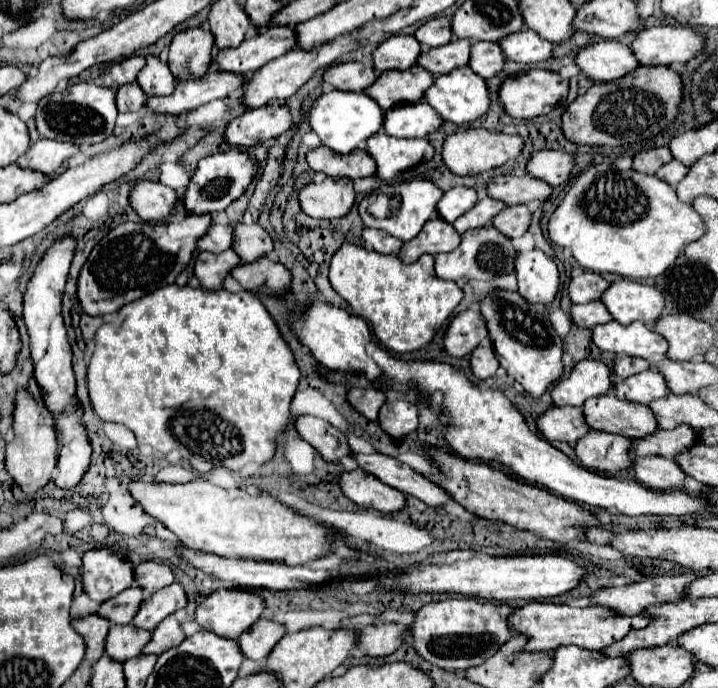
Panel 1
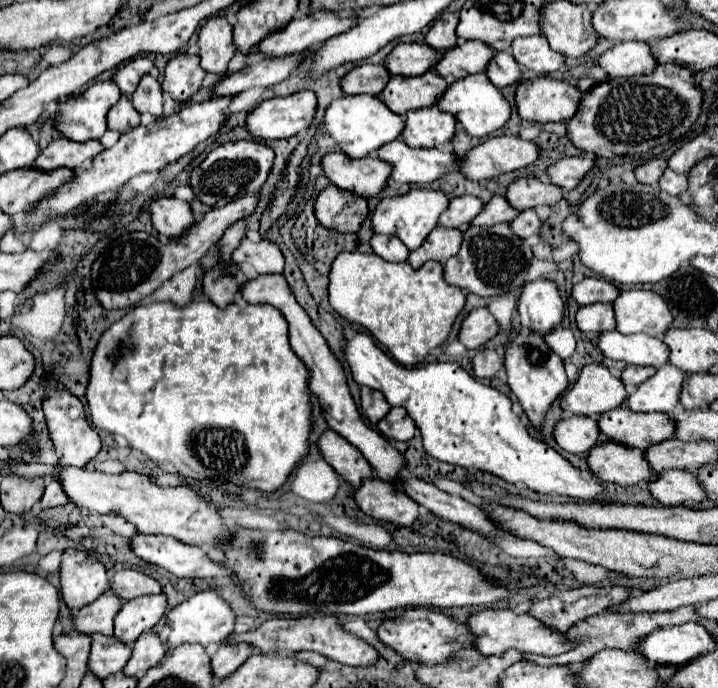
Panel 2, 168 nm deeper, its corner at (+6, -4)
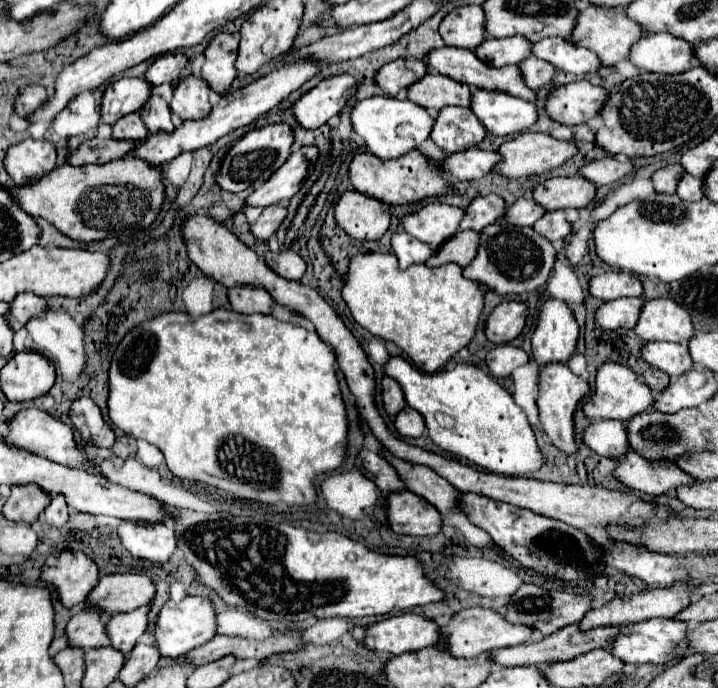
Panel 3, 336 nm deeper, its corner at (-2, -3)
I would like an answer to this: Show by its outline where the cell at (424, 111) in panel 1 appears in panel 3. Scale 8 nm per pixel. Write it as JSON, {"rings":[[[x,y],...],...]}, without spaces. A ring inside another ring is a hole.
{"rings":[[[444,107],[436,117],[430,139],[446,153],[476,147],[486,137],[486,127],[468,107]]]}

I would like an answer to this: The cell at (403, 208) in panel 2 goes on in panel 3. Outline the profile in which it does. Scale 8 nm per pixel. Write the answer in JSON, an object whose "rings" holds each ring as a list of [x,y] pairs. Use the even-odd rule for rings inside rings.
{"rings":[[[428,203],[420,207],[416,213],[410,213],[402,219],[402,227],[416,239],[438,249],[444,245],[460,225],[464,211],[444,203]]]}

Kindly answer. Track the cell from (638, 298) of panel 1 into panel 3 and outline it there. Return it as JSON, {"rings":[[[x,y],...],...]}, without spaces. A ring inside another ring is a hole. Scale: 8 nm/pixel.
{"rings":[[[650,299],[644,303],[636,333],[644,341],[688,341],[694,335],[694,325],[678,303],[670,299]]]}

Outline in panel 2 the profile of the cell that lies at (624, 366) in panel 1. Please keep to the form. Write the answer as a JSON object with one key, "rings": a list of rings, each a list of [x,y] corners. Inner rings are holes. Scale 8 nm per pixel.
{"rings":[[[626,366],[624,370],[622,370],[622,376],[620,376],[620,380],[624,382],[624,386],[628,388],[628,390],[632,390],[632,388],[636,388],[638,384],[642,384],[644,380],[648,380],[652,374],[656,372],[656,368],[652,368],[652,366]]]}

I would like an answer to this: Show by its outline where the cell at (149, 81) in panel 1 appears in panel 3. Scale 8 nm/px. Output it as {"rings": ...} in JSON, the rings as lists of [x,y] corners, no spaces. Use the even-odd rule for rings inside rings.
{"rings":[[[152,95],[148,99],[148,103],[140,111],[140,117],[142,117],[148,133],[152,133],[152,131],[174,131],[174,125],[170,119],[170,107],[160,95]]]}

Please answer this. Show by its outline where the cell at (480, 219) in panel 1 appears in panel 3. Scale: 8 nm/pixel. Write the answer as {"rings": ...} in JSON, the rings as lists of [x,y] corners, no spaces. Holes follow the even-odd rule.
{"rings":[[[516,201],[506,211],[506,221],[512,225],[534,225],[546,213],[536,201]]]}

